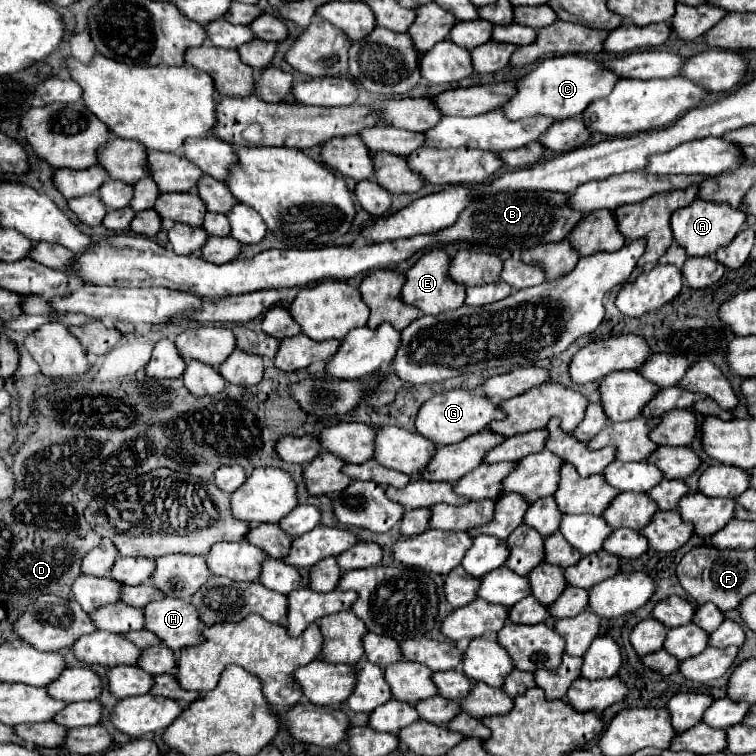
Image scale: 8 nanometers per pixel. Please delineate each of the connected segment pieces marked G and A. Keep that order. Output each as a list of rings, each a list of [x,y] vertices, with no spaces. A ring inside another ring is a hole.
[[[452,389],[440,395],[434,395],[430,401],[422,405],[416,417],[416,429],[436,445],[448,445],[448,443],[458,443],[466,439],[468,435],[474,435],[482,429],[486,429],[494,419],[504,419],[504,411],[492,403],[490,397],[478,395],[466,389]]]
[[[694,201],[692,205],[678,209],[670,217],[670,227],[674,233],[674,241],[686,249],[688,257],[704,257],[714,253],[718,247],[726,247],[742,229],[746,221],[744,213],[732,209],[730,205],[708,205],[708,201]]]

